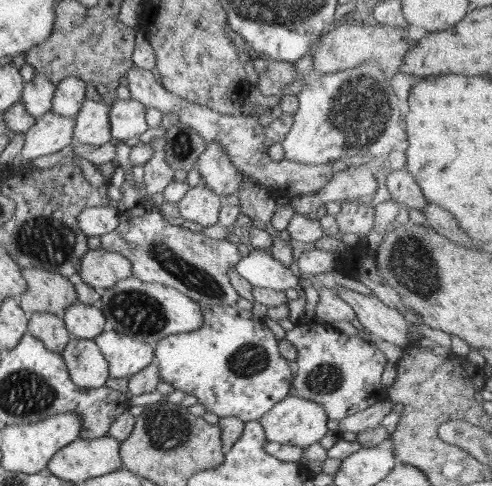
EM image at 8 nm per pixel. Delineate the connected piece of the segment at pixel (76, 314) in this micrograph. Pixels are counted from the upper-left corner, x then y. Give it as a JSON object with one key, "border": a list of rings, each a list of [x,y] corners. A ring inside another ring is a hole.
{"border":[[[77,302],[65,308],[61,316],[65,327],[74,338],[94,340],[106,326],[104,313],[95,304],[86,305]]]}

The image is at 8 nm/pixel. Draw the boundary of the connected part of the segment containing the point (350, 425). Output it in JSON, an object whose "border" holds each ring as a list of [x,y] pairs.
{"border":[[[387,398],[382,402],[377,402],[352,416],[340,420],[339,433],[354,432],[356,434],[370,431],[377,428],[384,416],[389,414],[393,406],[392,401]]]}

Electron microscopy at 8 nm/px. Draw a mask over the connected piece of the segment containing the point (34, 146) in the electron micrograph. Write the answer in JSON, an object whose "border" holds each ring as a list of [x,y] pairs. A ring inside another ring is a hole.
{"border":[[[50,110],[24,133],[24,146],[14,164],[27,166],[36,158],[60,152],[73,138],[75,119]]]}

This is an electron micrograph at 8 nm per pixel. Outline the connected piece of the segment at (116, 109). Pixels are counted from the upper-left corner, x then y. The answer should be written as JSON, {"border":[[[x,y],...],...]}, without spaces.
{"border":[[[133,99],[116,100],[109,110],[111,136],[124,142],[134,136],[142,137],[149,126],[146,122],[147,106]]]}

